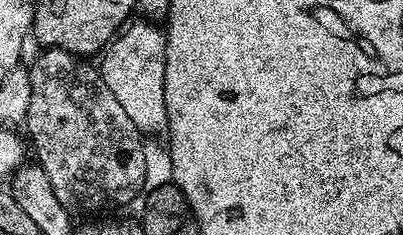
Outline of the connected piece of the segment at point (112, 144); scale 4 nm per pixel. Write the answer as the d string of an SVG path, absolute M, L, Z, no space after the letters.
M55 46L44 48L41 52L43 53L39 54L33 65L29 65L27 69L30 75L31 96L29 98L26 119L23 123L33 141L37 155L36 160L43 170L46 171L46 177L49 179L49 183L52 184L58 203L65 207L68 212L75 215L78 215L79 212L89 213L117 205L128 206L132 204L134 197L142 192L145 179L144 138L139 128L133 123L133 119L122 110L121 103L114 98L113 91L106 86L104 77L100 75L98 68L93 63L91 65L85 62L88 60L81 58L78 54L69 53Z

